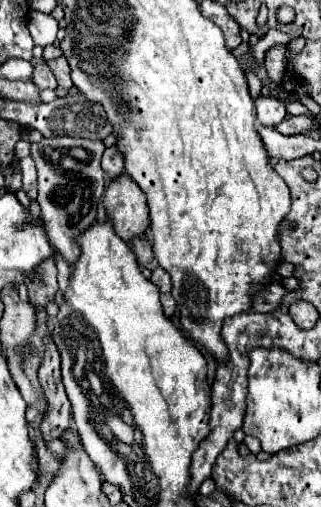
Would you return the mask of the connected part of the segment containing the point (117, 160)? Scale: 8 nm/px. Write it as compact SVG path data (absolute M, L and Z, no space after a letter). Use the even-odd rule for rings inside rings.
M106 148L104 156L102 156L102 170L108 174L110 180L116 180L124 174L124 156L118 154L118 148Z

